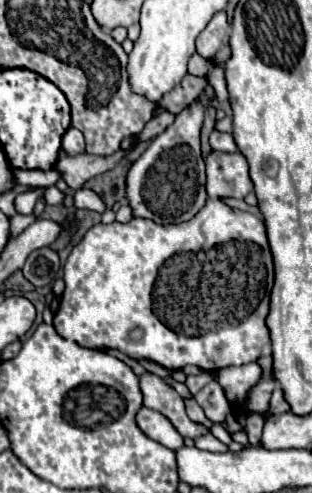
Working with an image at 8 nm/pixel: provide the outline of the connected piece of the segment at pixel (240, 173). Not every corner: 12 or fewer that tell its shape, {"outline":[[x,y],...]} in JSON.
{"outline":[[240,152],[208,156],[208,196],[252,190]]}

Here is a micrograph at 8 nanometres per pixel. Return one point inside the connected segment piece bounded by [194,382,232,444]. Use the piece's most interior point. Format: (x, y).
(211, 398)

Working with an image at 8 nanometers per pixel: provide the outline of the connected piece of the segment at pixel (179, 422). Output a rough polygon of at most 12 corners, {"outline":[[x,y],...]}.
{"outline":[[152,372],[140,376],[142,404],[164,414],[182,436],[204,426],[186,416],[182,396]]}

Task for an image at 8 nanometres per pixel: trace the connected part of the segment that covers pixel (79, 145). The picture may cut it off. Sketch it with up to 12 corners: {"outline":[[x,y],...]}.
{"outline":[[68,128],[62,150],[68,156],[84,154],[84,136]]}

